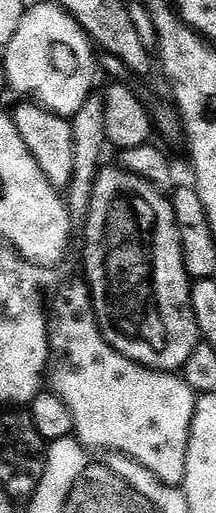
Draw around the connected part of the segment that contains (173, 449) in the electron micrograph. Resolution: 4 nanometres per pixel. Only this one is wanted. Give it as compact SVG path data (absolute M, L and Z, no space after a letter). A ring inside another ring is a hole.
M81 278L78 279L59 289L54 297L54 311L52 307L48 315L49 390L56 397L60 397L64 405L68 405L74 422L74 435L83 448L94 453L124 455L139 463L148 473L152 473L163 486L181 488L186 481L186 462L196 394L181 374L149 371L112 349L112 345L108 345L98 327L98 315L94 311L94 299L90 296L90 285Z

